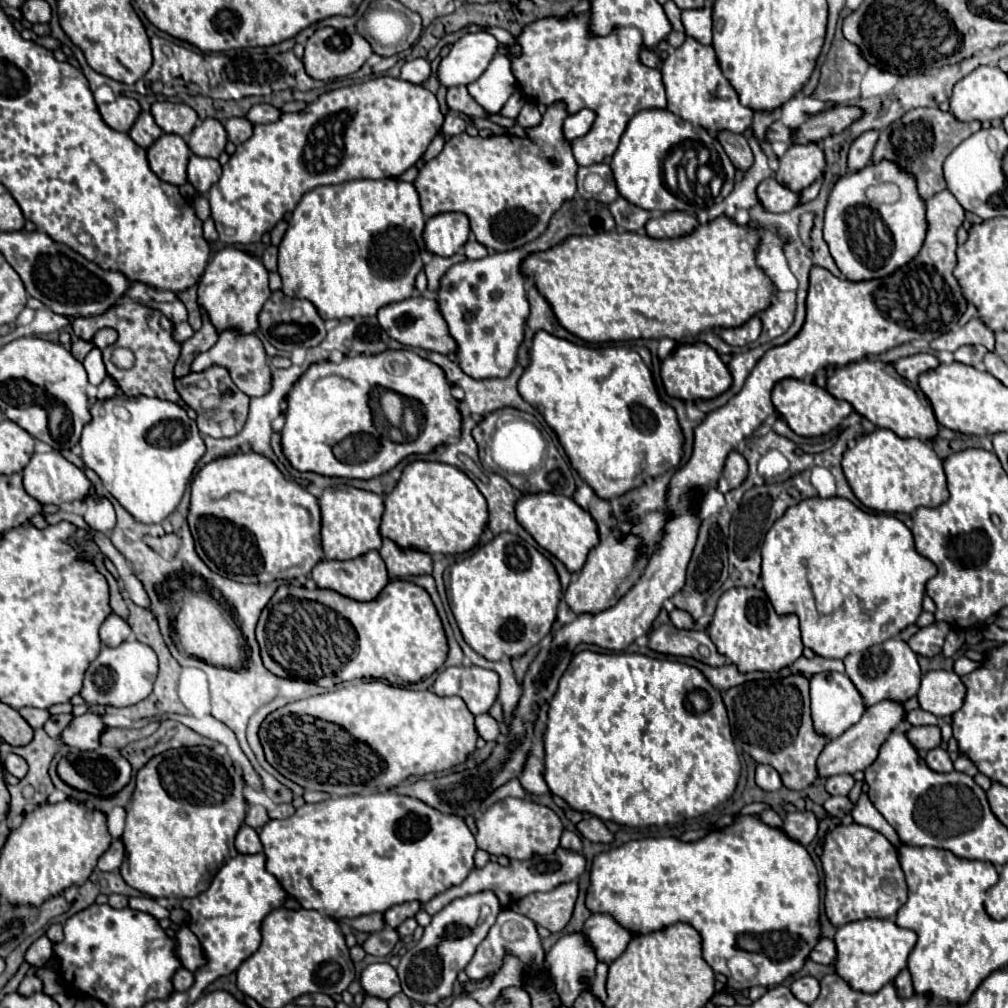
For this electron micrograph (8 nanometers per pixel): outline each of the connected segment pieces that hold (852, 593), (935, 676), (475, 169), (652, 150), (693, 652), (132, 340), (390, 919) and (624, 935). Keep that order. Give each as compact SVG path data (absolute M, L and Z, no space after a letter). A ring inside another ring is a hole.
M813 497L813 499L803 499L801 503L797 503L795 507L789 507L789 511L785 511L785 515L781 519L777 519L777 523L773 523L773 527L769 529L769 533L765 535L765 543L761 549L761 581L763 581L763 589L769 597L769 601L773 603L777 615L797 615L801 621L801 639L803 645L813 649L815 655L827 657L827 659L845 659L847 653L855 653L855 651L863 651L865 647L883 643L885 639L897 637L907 625L913 625L917 621L917 617L921 615L921 601L925 595L925 583L937 573L937 567L921 557L915 551L913 545L913 535L911 531L895 517L891 515L883 515L883 513L867 513L861 511L859 507L855 507L851 501L841 499L841 497L831 497L831 499L821 499L821 497Z
M927 671L921 677L917 701L923 711L935 717L949 717L961 709L965 697L965 685L953 671Z
M555 103L547 107L539 125L525 129L525 137L515 137L509 133L491 135L485 139L471 137L469 133L451 137L445 143L443 151L419 169L417 179L413 181L423 215L433 217L445 211L465 213L471 221L471 231L475 233L477 241L499 253L519 249L525 243L537 239L547 229L553 211L557 211L567 199L573 199L577 191L575 175L579 165L561 131L565 117L567 113L563 103Z
M647 109L639 111L627 125L621 143L613 155L611 171L619 189L619 195L625 197L629 203L637 207L645 207L647 211L661 209L661 211L691 211L691 205L677 197L667 185L663 175L663 159L665 155L681 143L681 139L687 139L687 121L673 115L667 109Z
M667 623L649 633L649 647L663 655L693 657L697 661L703 661L699 655L699 645L711 647L711 653L717 655L711 639L703 631L695 631L695 629L685 631L685 629L677 629L671 623Z
M125 297L123 303L109 307L101 315L75 317L71 325L73 325L73 331L77 337L93 337L93 329L103 329L103 327L113 327L119 333L117 343L103 349L103 361L105 361L107 373L117 381L117 385L123 389L123 393L127 397L147 395L147 397L159 397L165 401L173 401L173 365L179 359L181 345L173 341L173 337L171 337L173 323L161 311L153 311L153 309ZM117 347L127 347L129 351L133 351L135 365L131 369L119 369L111 363L111 353Z
M411 901L411 903L401 903L397 907L391 907L389 911L385 911L385 923L391 927L399 927L405 919L415 917L415 913L421 909L419 901Z
M603 913L591 915L585 921L581 933L593 947L595 957L603 963L611 963L613 959L617 959L631 939L631 933L627 929L623 929L611 915Z

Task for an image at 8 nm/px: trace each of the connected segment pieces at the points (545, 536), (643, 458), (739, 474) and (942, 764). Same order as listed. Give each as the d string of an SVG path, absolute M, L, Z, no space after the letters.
M537 493L537 495L523 495L517 501L517 521L523 525L523 529L553 557L557 557L569 573L581 571L585 565L587 553L599 543L599 533L593 517L581 509L573 499L565 495L549 495L549 493Z
M537 335L537 339L533 339L533 347L531 347L531 361L529 361L529 367L525 369L525 373L521 375L519 379L519 393L521 397L537 407L537 411L543 415L543 419L547 421L547 425L557 433L573 469L581 475L581 479L597 493L597 497L601 499L611 499L611 497L621 497L625 495L627 491L635 489L637 485L641 485L641 475L643 479L645 477L657 477L657 475L663 475L667 473L667 469L671 467L677 467L681 457L683 457L683 431L677 423L677 415L675 415L675 409L671 405L665 405L661 403L657 391L655 391L655 383L653 383L653 377L651 377L651 371L649 367L643 363L641 355L633 349L627 349L627 347L585 347L585 345L573 345L565 339L553 339L553 335Z
M731 451L725 461L725 471L721 473L721 479L717 481L717 489L721 493L727 493L735 487L739 487L747 477L747 461L739 451Z
M941 747L931 749L931 751L927 753L927 757L925 757L925 763L927 763L933 771L937 771L937 773L951 773L951 771L953 771L953 763L951 763L947 751L941 749Z

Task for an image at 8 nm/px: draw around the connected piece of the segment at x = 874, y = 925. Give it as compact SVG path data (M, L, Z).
M863 919L837 929L835 933L837 957L835 973L855 991L877 993L883 985L891 983L901 969L907 967L907 957L915 947L917 935L911 929L901 929L893 921Z

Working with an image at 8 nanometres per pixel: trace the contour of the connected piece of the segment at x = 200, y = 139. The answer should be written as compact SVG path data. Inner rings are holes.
M205 119L191 131L187 145L199 157L217 159L225 151L227 133L217 119Z

